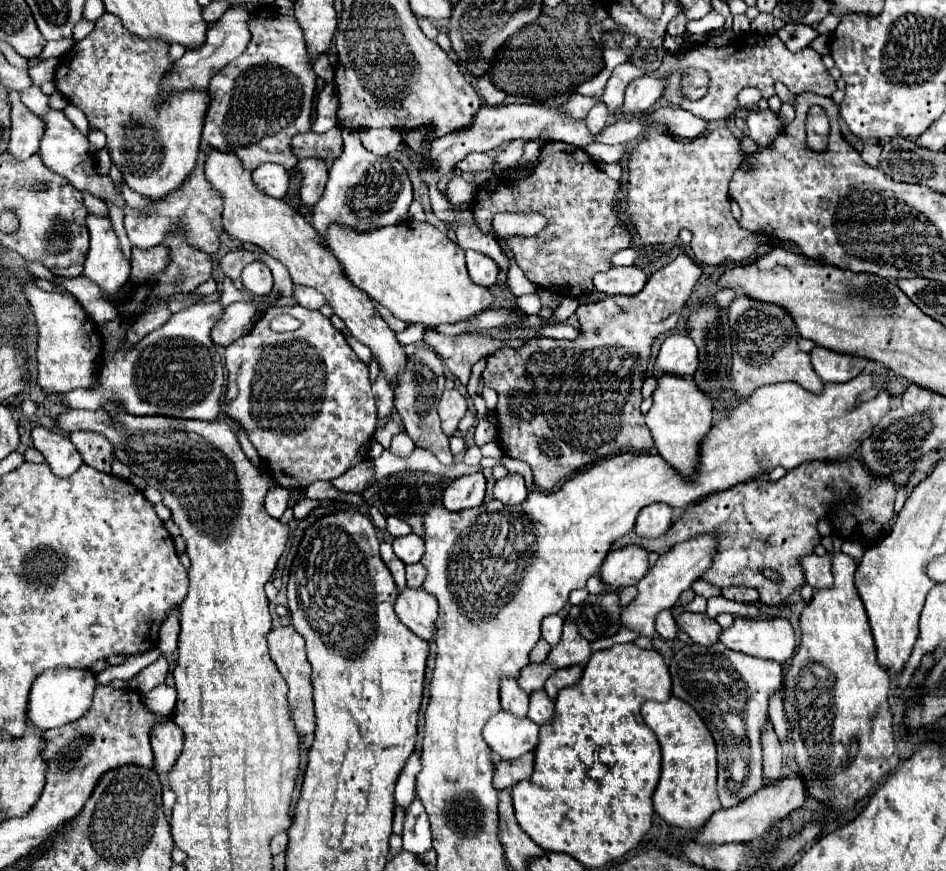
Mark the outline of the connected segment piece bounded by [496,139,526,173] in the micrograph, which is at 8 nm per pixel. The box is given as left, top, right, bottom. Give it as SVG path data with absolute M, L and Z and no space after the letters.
M514 139L508 143L508 147L496 157L498 165L496 165L496 173L506 171L506 167L512 167L516 161L520 161L522 153L524 153L524 139Z

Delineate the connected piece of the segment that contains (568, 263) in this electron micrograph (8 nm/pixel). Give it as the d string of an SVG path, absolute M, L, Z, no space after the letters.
M550 141L542 147L540 163L528 177L516 179L516 181L500 181L494 193L476 193L476 199L472 203L474 217L482 231L492 231L492 217L496 213L504 213L504 211L516 211L516 213L540 211L548 219L546 227L540 233L536 233L532 237L514 235L514 237L508 237L506 243L510 245L518 267L524 271L524 275L534 285L538 285L542 289L558 291L562 297L576 297L576 295L594 291L592 277L598 271L608 271L610 257L616 251L630 247L630 243L632 243L632 237L626 233L626 229L614 215L614 197L620 191L620 183L610 179L606 173L602 173L596 167L596 163L582 149L580 149L580 155L576 155L576 153L578 153L578 149L568 143Z

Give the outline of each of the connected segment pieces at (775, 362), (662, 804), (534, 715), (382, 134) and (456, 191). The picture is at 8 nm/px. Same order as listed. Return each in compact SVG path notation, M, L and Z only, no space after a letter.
M740 295L730 305L730 327L736 333L736 363L732 369L732 389L738 399L746 399L758 387L792 381L810 393L822 393L824 383L810 365L810 353L800 351L794 321L788 317L786 309L772 303L756 301L748 295Z
M670 697L666 703L646 701L642 705L642 719L662 747L662 775L654 791L654 811L666 823L682 829L702 827L720 809L716 743L708 727L686 701L676 697Z
M544 689L530 693L530 711L528 717L536 721L538 725L544 725L552 719L554 715L554 701L544 693Z
M392 127L362 129L360 141L368 151L372 151L376 155L390 155L402 143L402 133L398 129L392 129Z
M452 177L452 181L448 183L448 193L446 197L454 203L454 205L462 205L464 201L472 201L474 197L474 185L464 181L462 177Z

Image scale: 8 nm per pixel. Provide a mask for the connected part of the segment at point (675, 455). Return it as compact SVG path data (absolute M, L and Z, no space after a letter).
M664 373L658 377L658 387L652 395L654 405L646 413L646 425L652 431L658 453L684 477L692 477L698 465L698 447L712 427L712 399L696 389L696 383L686 377Z

